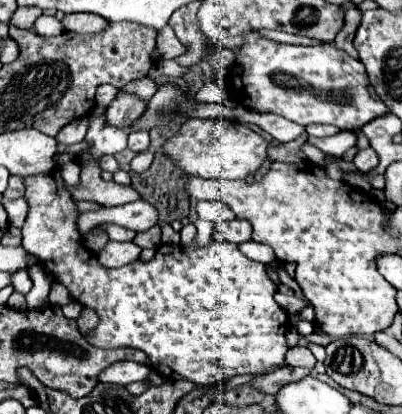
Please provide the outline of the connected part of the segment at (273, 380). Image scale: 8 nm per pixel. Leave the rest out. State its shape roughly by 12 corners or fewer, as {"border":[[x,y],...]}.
{"border":[[279,368],[255,378],[251,384],[265,394],[279,392],[285,384],[303,380],[309,368]]}

